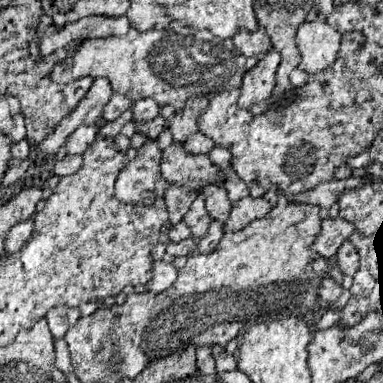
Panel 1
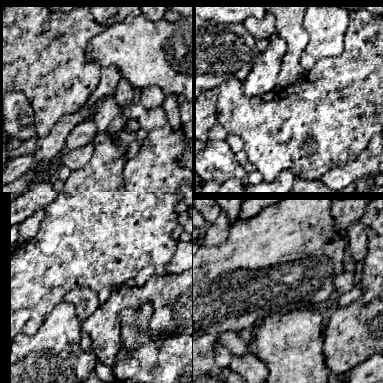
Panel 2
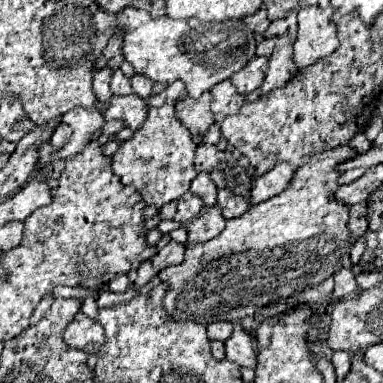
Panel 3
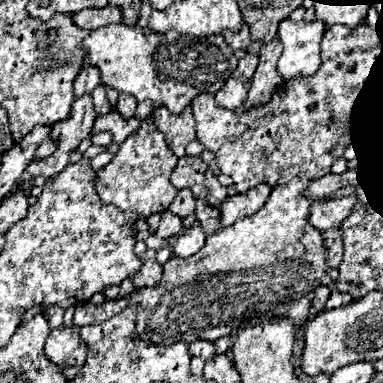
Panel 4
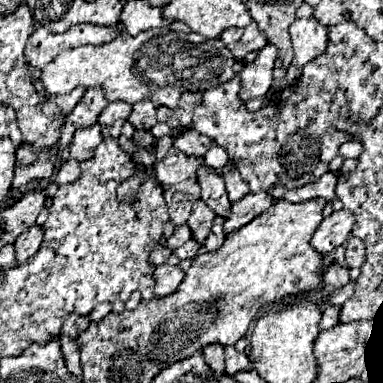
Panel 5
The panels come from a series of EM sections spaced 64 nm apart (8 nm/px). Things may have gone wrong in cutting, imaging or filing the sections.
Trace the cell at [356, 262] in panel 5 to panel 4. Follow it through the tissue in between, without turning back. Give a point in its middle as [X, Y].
[334, 243]

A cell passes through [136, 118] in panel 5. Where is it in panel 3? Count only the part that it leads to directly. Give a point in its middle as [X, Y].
[143, 88]

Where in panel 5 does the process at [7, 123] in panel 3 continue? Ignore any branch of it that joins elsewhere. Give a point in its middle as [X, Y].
[0, 119]

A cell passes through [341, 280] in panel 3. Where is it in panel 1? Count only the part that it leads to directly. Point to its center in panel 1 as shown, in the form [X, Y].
[329, 293]

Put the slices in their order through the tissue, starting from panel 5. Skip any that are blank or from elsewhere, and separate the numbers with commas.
5, 1, 2, 4, 3

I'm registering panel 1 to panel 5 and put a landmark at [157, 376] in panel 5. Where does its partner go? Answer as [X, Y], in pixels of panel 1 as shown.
[147, 373]

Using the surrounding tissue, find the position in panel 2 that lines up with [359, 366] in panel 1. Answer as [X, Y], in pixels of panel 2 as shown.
[375, 350]

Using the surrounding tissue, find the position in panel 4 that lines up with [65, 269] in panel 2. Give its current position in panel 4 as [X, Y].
[33, 285]

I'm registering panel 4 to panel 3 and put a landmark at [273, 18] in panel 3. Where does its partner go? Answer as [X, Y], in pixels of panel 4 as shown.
[254, 36]

